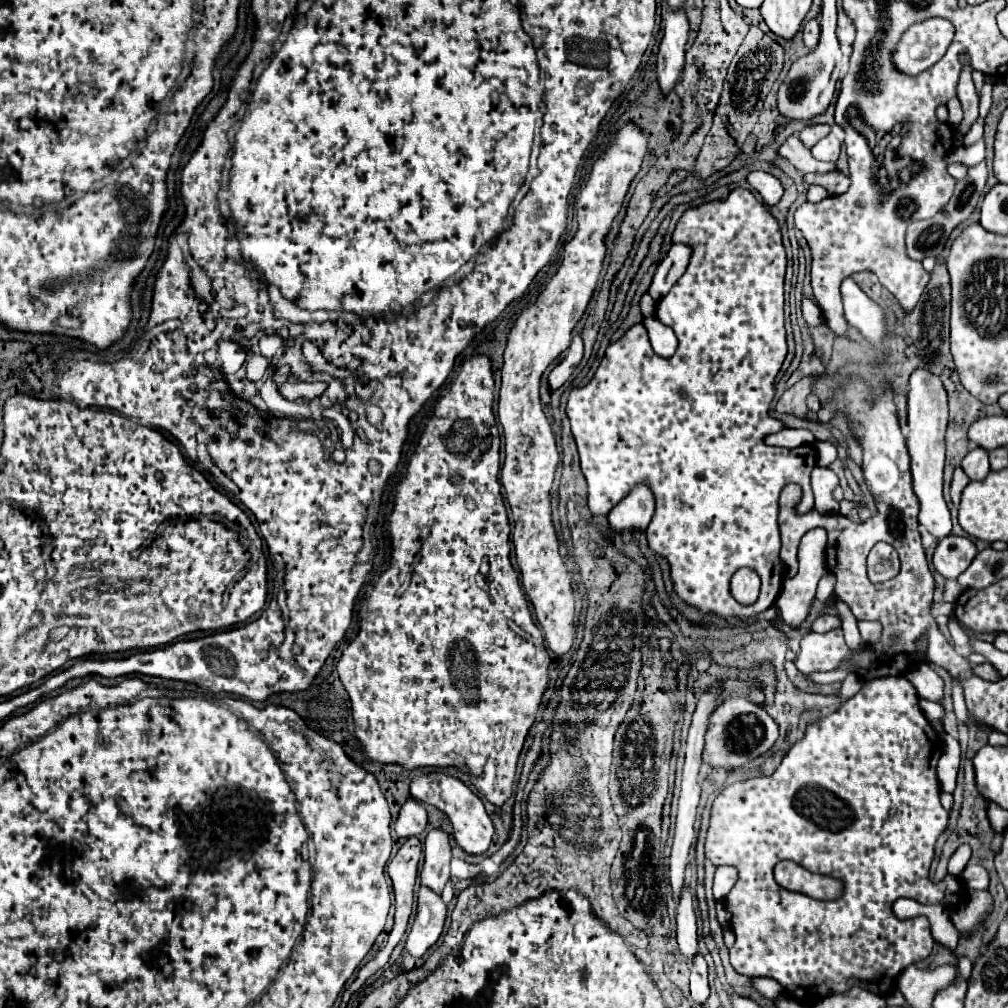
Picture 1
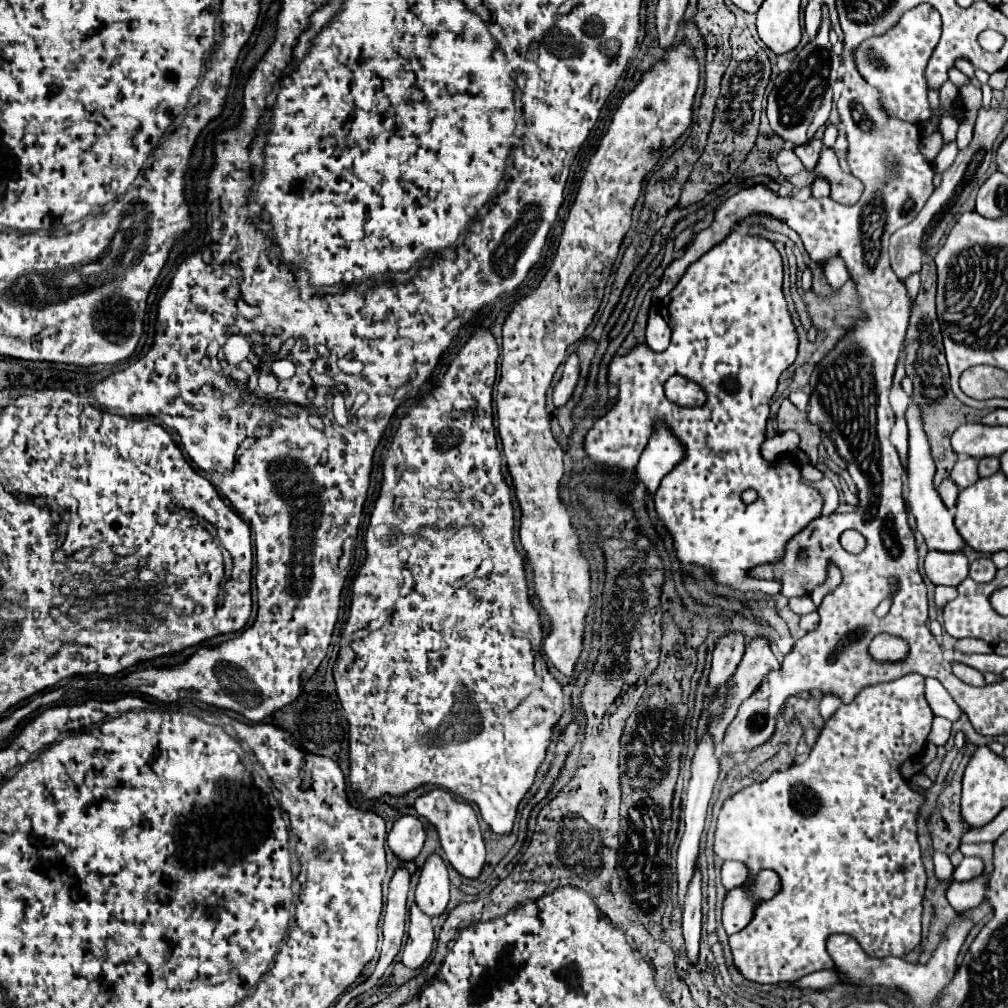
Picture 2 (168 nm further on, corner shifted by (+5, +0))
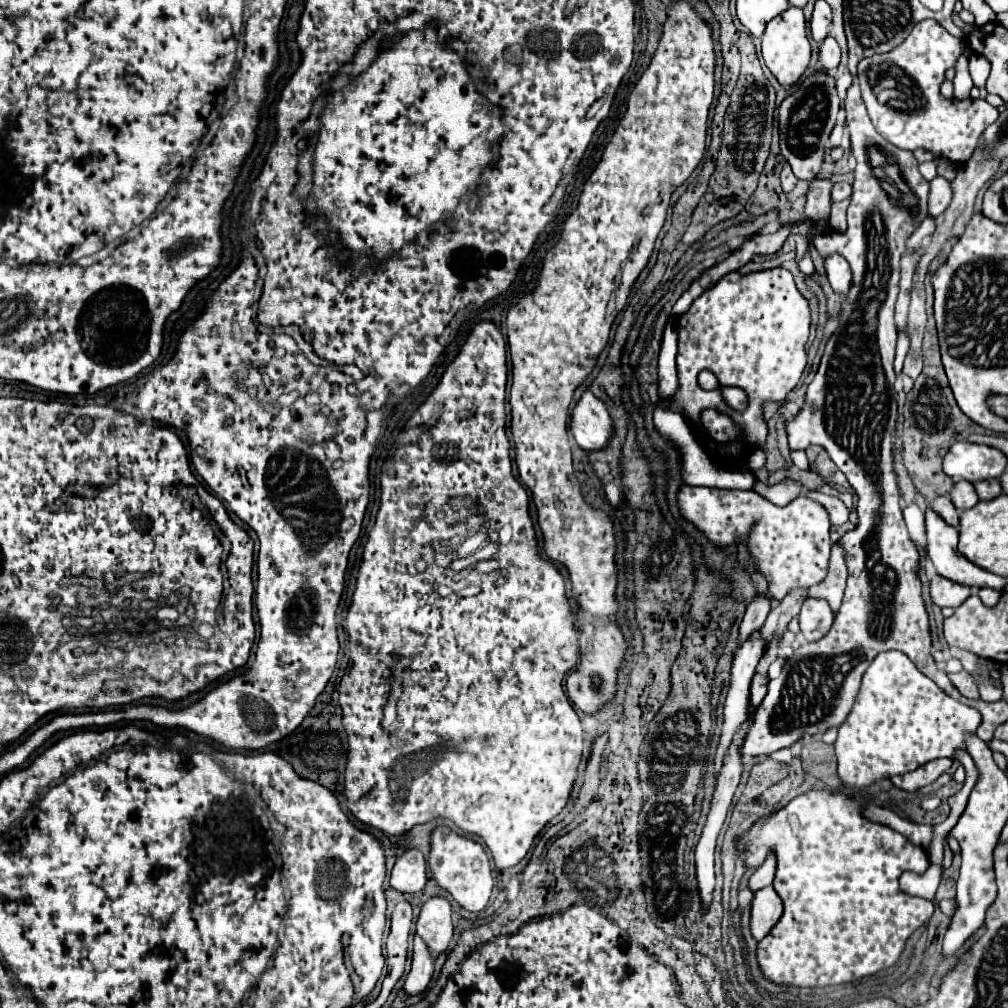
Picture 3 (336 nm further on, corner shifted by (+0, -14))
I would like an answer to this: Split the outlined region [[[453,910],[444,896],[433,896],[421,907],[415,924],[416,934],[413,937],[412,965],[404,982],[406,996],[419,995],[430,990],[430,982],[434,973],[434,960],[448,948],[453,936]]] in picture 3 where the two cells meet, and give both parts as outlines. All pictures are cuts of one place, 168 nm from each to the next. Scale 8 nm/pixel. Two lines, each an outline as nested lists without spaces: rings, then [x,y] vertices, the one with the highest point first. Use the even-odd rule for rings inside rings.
[[[433,896],[421,907],[415,924],[416,934],[437,957],[448,948],[453,936],[453,910],[444,896]]]
[[[418,934],[413,937],[412,965],[404,982],[406,996],[419,995],[430,990],[430,982],[434,973],[435,956],[428,945]]]

